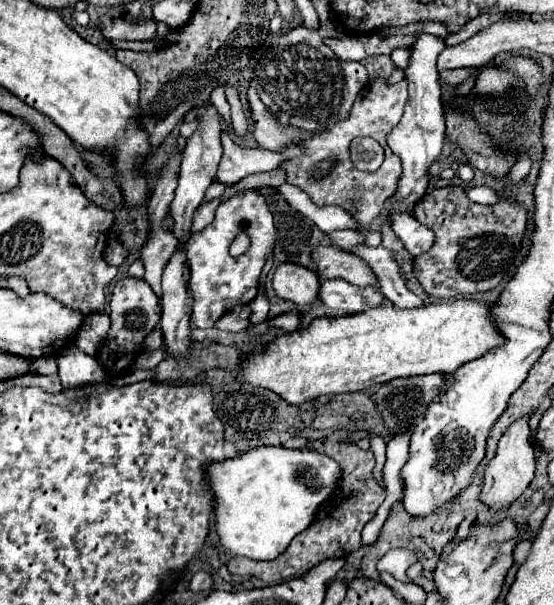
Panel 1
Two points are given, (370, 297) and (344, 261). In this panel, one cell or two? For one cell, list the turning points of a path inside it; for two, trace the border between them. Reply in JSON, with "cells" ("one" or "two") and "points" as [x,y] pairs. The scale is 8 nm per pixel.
{"cells":"two","points":[[320,280],[339,278],[344,279],[345,281],[351,283],[351,285],[356,285],[357,287],[371,286],[379,288]]}

